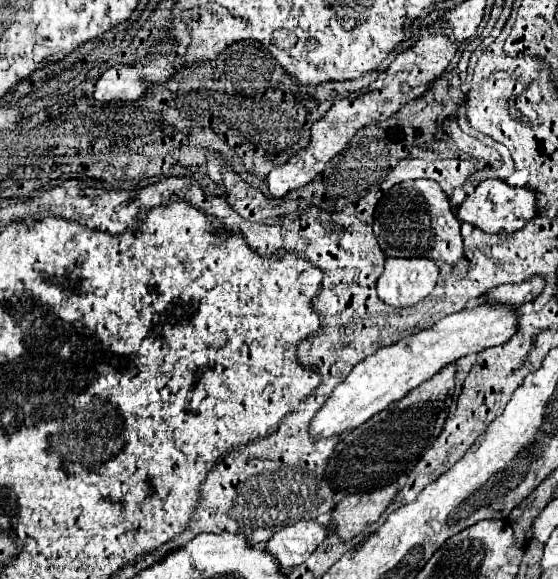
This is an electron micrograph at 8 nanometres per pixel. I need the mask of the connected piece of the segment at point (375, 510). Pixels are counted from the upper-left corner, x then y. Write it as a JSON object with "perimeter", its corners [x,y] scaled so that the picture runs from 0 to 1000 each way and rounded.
{"perimeter":[[[695,836],[692,843],[674,843],[667,850],[620,857],[599,881],[602,922],[613,933],[642,926],[656,908],[677,902],[681,888],[703,870],[710,853],[713,839]]]}

